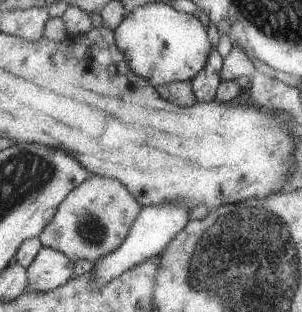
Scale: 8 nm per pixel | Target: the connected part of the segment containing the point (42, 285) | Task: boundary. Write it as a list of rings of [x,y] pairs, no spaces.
[[[42,247],[26,270],[26,291],[47,293],[73,278],[73,262],[48,247]]]

